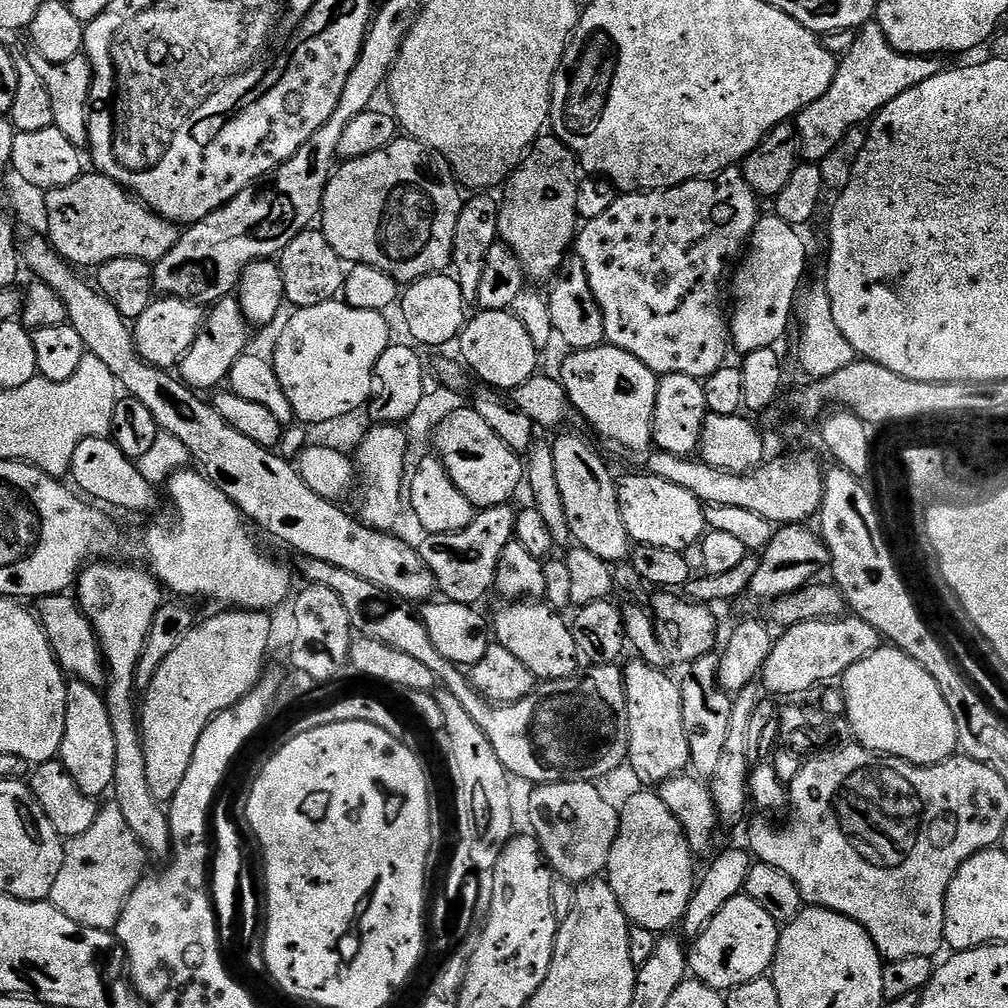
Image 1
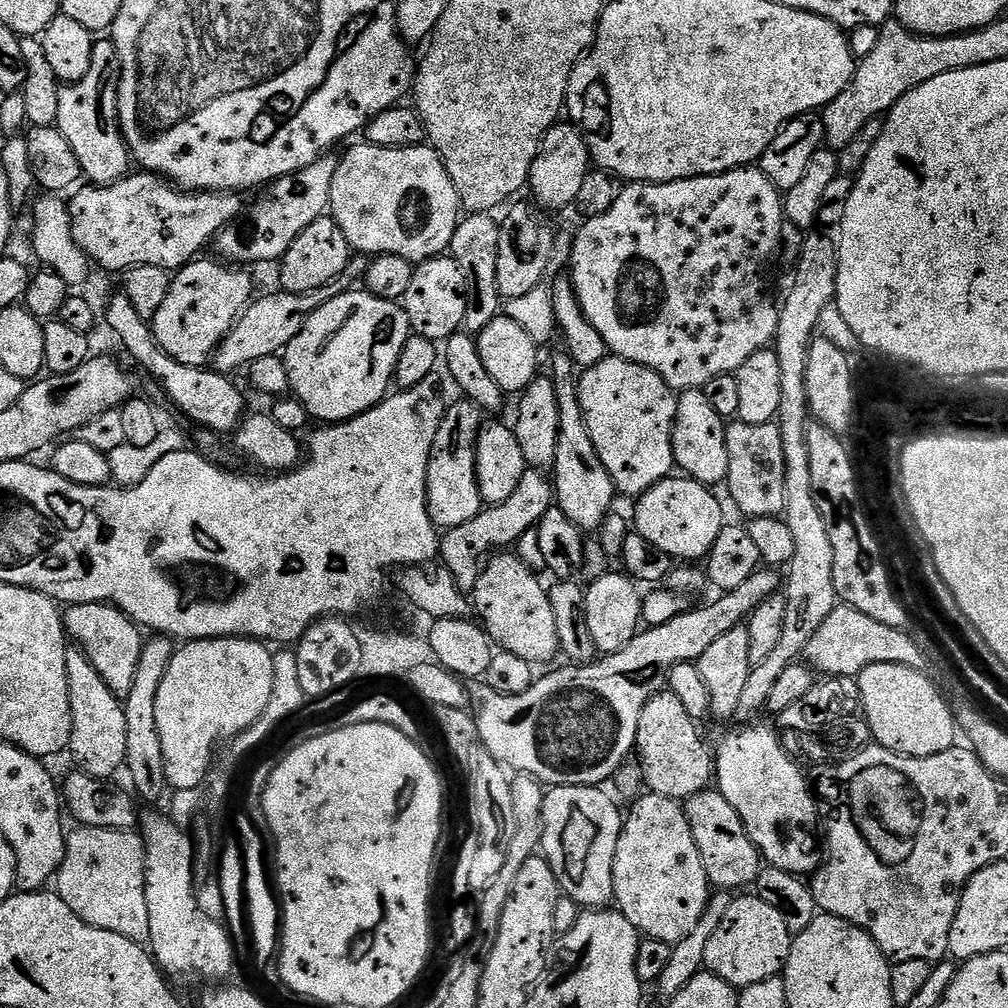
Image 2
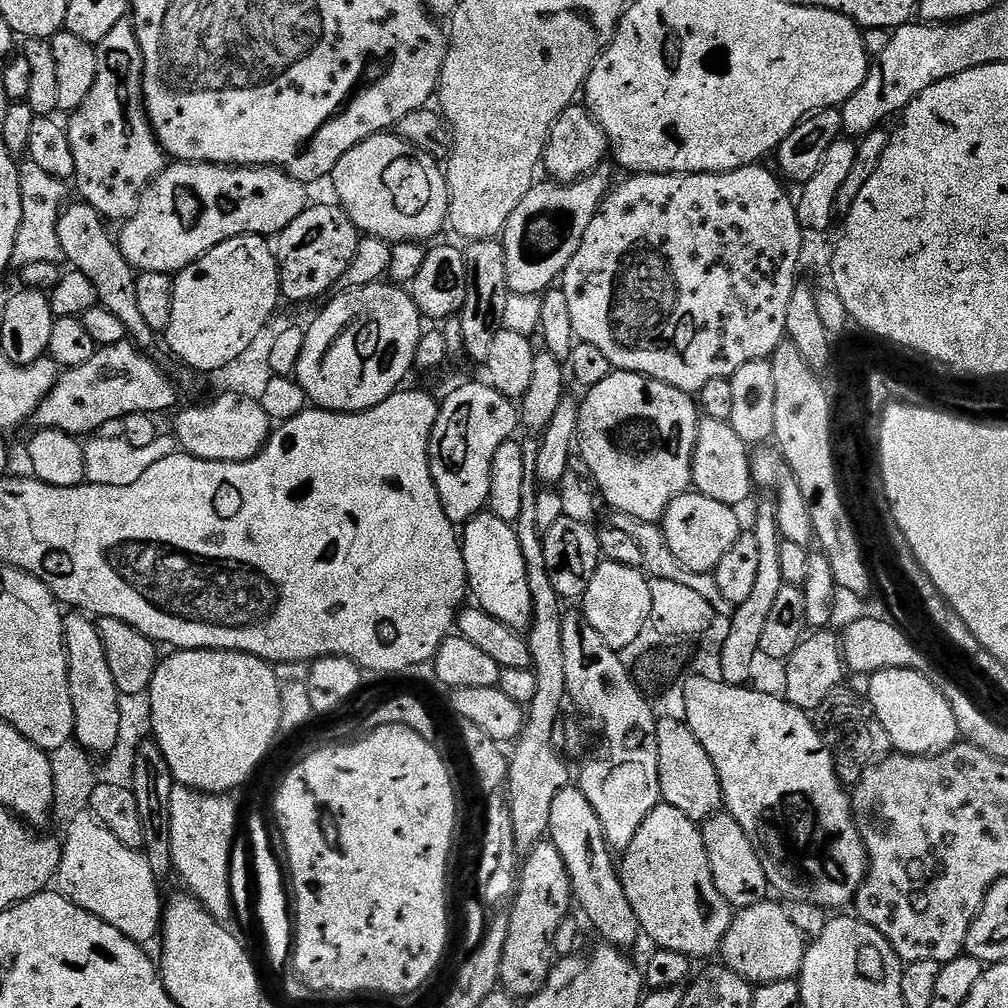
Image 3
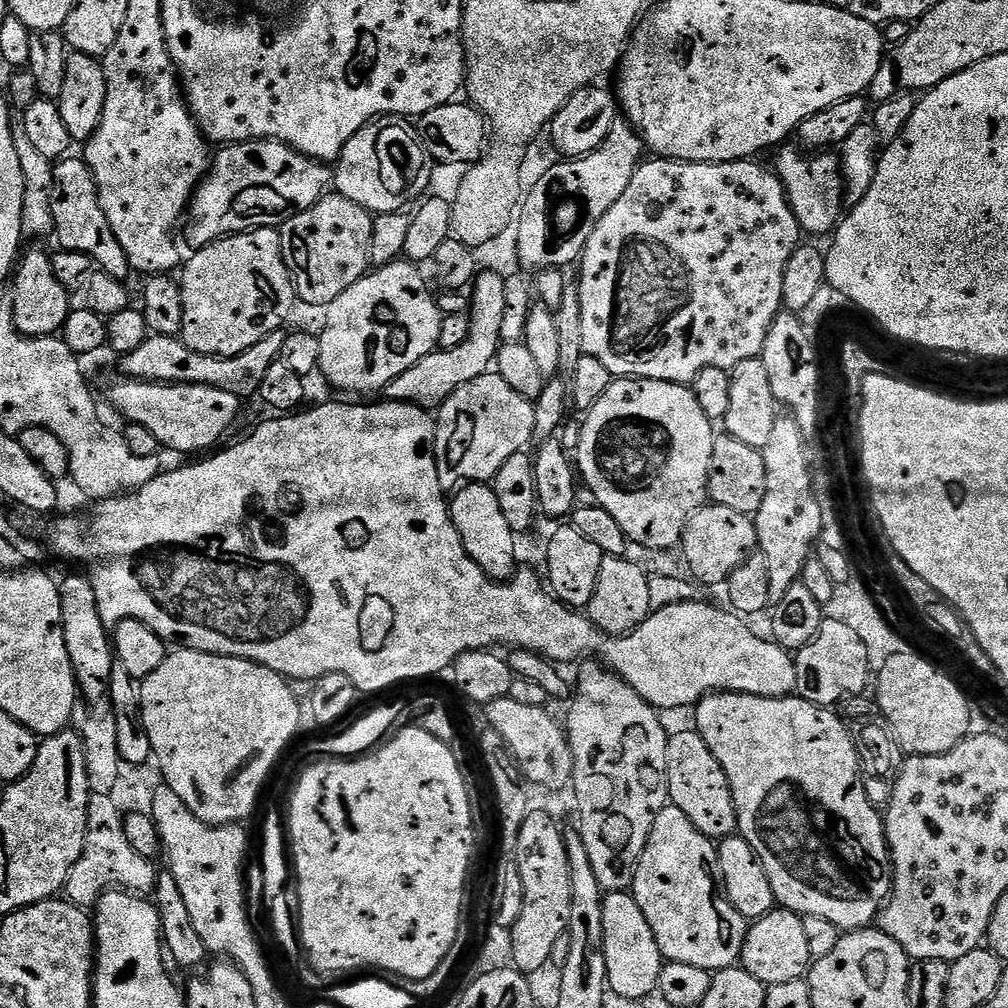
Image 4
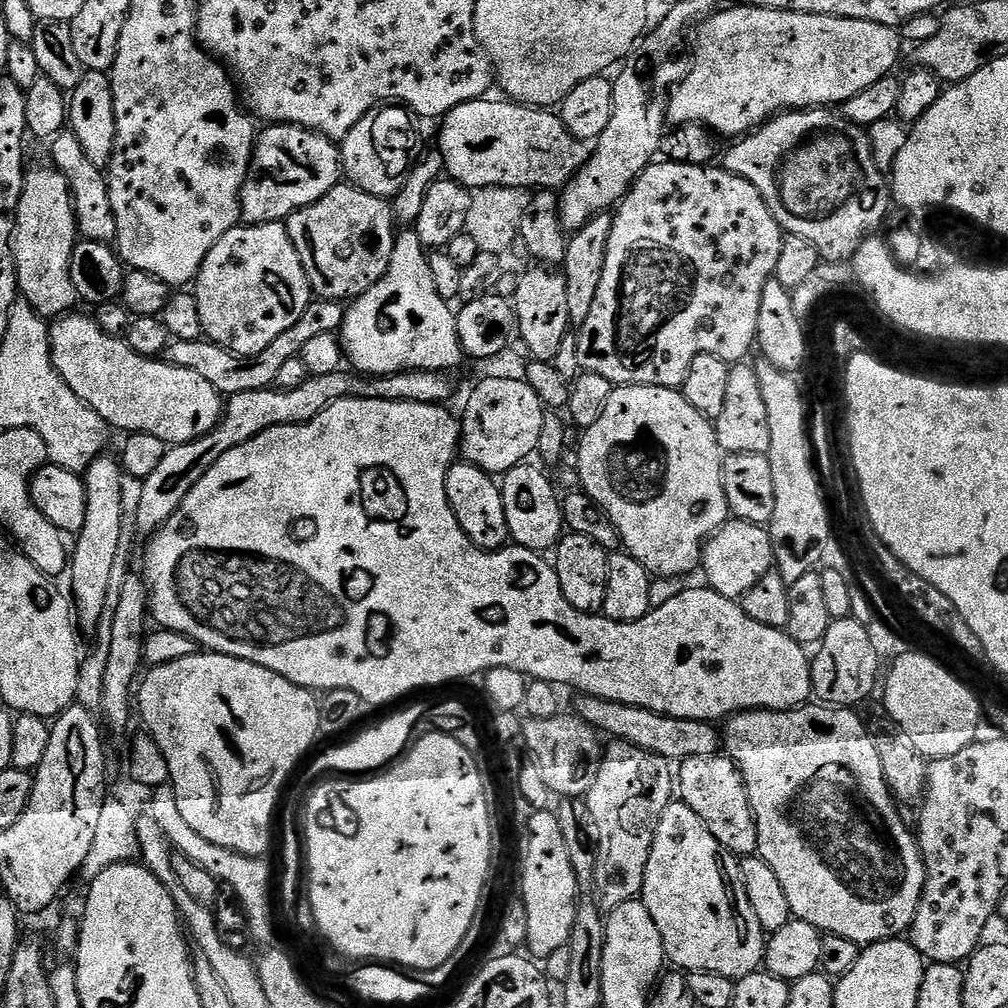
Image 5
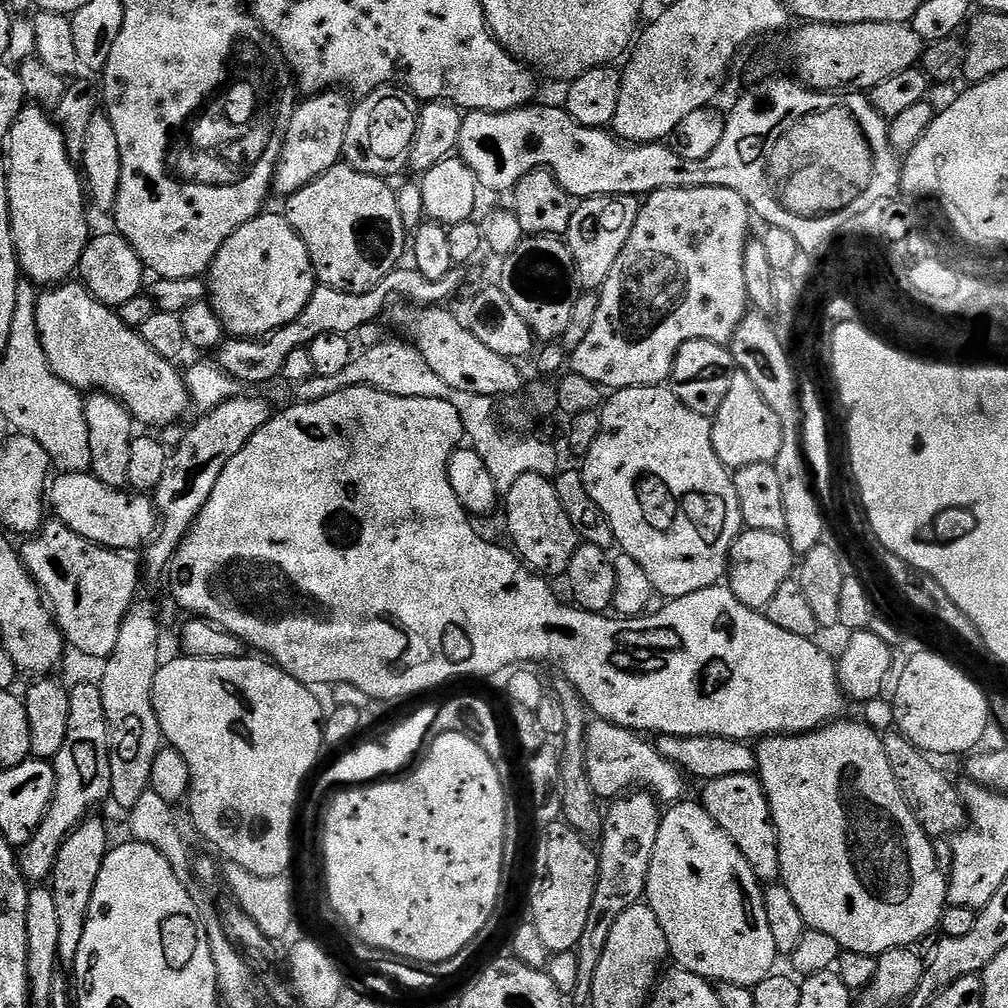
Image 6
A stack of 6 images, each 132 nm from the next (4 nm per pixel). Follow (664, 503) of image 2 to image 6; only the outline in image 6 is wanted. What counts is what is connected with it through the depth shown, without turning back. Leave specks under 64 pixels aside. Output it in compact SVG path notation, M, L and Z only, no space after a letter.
M753 528L741 531L741 534L732 544L728 552L726 565L726 586L742 602L742 606L753 610L767 609L770 598L778 591L782 582L793 579L798 568L798 554L790 546L787 535L783 532L770 530L754 530Z

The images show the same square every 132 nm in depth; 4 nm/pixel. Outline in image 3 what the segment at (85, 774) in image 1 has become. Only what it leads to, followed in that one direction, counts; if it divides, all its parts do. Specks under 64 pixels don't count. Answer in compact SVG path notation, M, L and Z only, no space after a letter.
M87 614L65 615L64 649L68 655L70 702L74 702L76 719L75 743L89 754L96 754L96 752L109 754L118 742L121 695L116 689L114 674L110 674L110 662L106 662L106 646L102 646L97 621Z

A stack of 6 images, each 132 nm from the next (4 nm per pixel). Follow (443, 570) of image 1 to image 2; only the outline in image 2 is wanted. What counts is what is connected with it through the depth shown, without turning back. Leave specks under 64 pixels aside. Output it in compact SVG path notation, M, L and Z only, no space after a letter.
M525 470L518 490L514 490L514 494L506 498L506 502L485 507L477 516L470 518L470 522L447 529L443 533L438 556L443 567L452 571L461 592L471 593L485 561L497 550L511 549L518 542L518 538L526 534L526 530L535 528L540 523L546 510L553 508L554 484L549 477L547 480L544 476L547 475L540 470Z

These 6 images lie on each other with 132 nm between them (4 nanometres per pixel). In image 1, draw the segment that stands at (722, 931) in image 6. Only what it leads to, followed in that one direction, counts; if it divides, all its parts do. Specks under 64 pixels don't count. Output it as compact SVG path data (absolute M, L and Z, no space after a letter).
M640 791L644 792L634 793L624 808L622 804L620 829L610 850L606 879L635 927L664 934L683 921L698 872L692 869L694 853L678 818L666 810L666 802L655 791Z

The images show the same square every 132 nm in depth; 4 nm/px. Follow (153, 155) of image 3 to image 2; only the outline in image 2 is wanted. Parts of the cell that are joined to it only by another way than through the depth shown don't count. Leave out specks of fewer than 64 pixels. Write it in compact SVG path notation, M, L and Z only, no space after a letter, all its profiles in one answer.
M100 38L92 45L90 70L86 78L61 87L58 94L58 118L55 127L70 142L74 158L78 158L83 179L93 185L113 184L129 175L130 157L124 135L120 133L118 114L118 86L120 59L111 39Z

